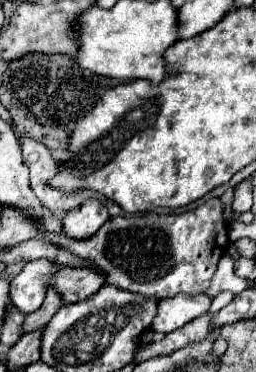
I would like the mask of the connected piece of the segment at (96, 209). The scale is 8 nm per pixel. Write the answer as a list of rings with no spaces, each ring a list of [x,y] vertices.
[[[86,199],[80,207],[70,209],[62,217],[62,229],[68,237],[86,239],[94,235],[108,219],[108,209],[98,199]]]

